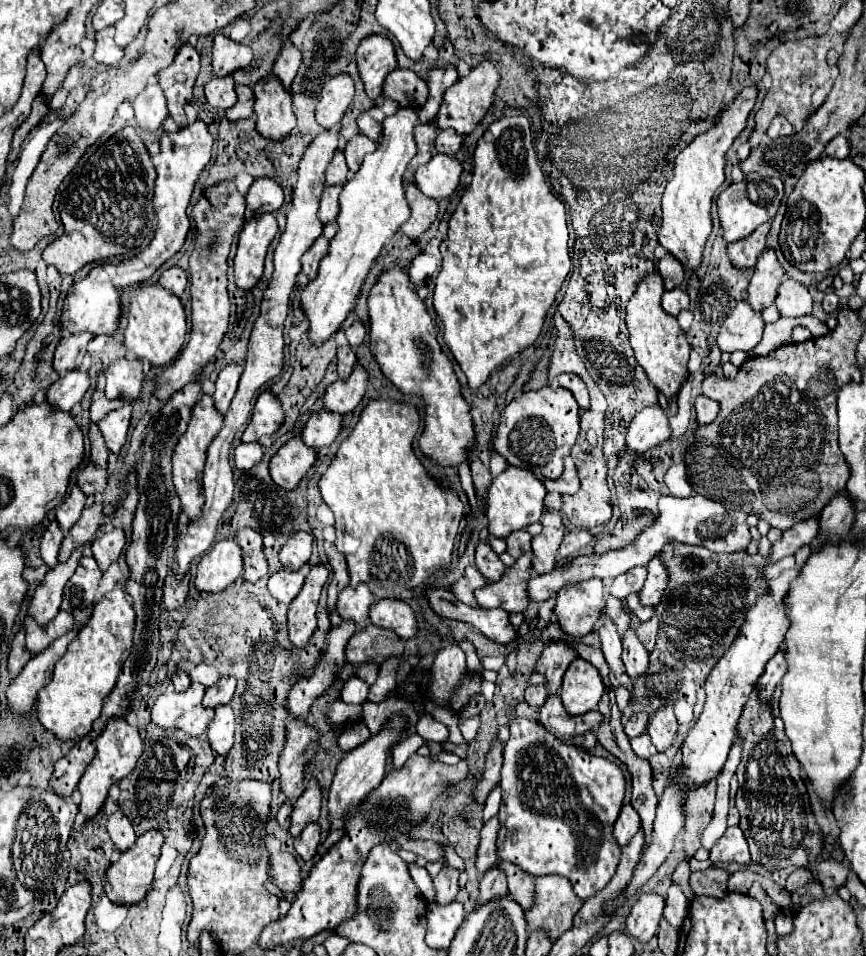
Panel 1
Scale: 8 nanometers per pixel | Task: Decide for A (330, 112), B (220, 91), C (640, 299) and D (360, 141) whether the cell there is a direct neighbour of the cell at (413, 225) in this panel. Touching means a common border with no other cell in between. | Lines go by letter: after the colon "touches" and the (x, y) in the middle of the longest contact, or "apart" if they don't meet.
A: apart
B: apart
C: apart
D: apart

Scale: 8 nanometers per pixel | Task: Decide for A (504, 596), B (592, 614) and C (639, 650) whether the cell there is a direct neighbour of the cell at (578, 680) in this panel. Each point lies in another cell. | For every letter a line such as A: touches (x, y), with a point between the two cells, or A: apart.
A: apart
B: apart
C: apart

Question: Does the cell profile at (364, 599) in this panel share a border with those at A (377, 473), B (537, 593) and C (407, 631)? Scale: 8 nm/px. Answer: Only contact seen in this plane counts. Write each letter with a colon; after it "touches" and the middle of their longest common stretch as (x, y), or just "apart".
A: touches (365, 584)
B: apart
C: touches (369, 611)

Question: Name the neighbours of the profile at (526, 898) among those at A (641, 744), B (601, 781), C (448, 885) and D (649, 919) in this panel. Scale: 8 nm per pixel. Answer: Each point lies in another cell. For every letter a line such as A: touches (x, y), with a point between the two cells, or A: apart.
A: apart
B: touches (518, 867)
C: apart
D: apart

